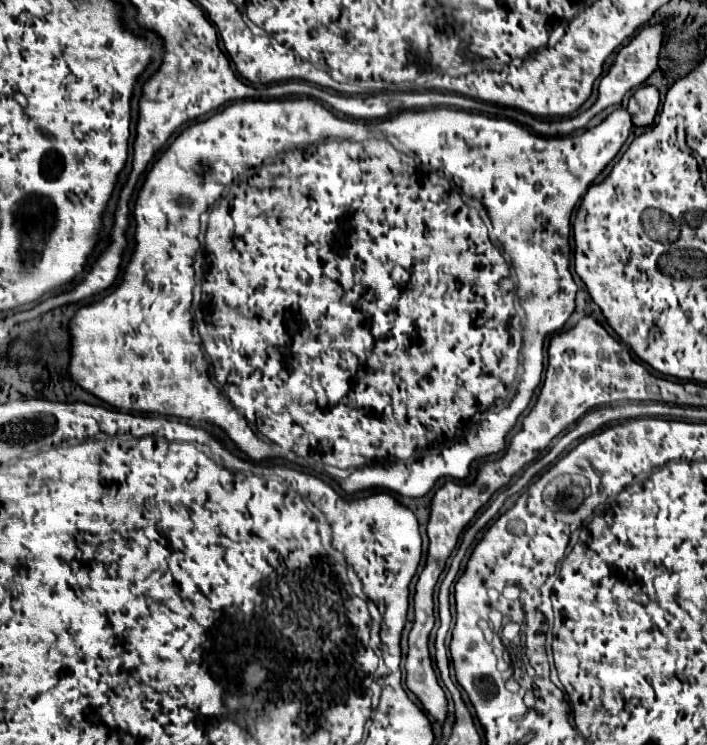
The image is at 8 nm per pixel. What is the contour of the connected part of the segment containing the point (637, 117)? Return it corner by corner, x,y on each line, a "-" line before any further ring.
641,86
629,98
629,112
633,126
649,126
659,108
659,88
657,86

